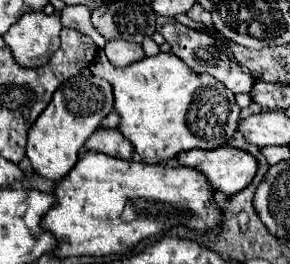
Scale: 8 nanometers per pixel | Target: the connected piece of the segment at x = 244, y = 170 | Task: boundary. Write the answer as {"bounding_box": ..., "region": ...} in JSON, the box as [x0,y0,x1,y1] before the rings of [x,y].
{"bounding_box":[181,146,257,196],"region":[[[221,146],[217,150],[189,150],[189,152],[183,152],[181,158],[183,158],[183,166],[199,170],[211,182],[213,190],[223,192],[227,196],[243,190],[257,172],[257,160],[251,154],[229,146]]]}

